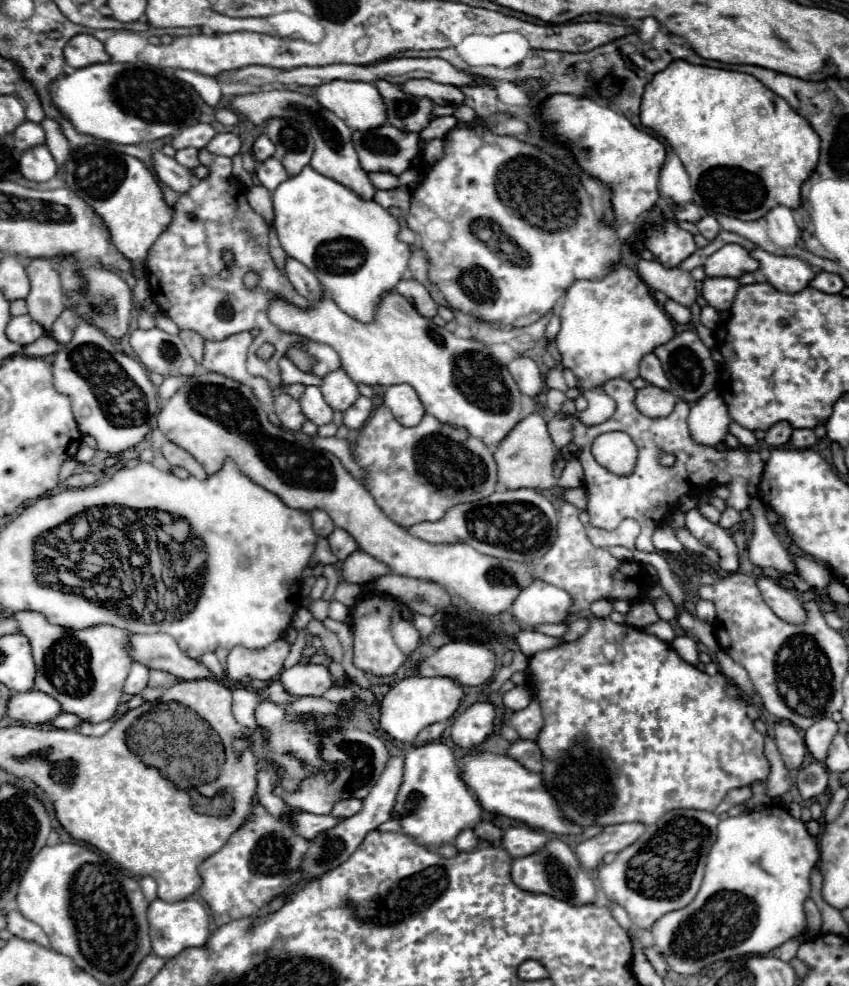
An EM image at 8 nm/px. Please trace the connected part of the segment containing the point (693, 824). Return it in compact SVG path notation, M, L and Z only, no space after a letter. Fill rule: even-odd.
M674 809L668 811L660 821L646 827L644 835L632 843L628 849L620 851L616 861L604 863L598 867L598 881L606 893L606 897L626 909L632 923L640 929L652 929L654 921L660 919L664 913L684 909L684 905L690 905L702 885L704 877L704 865L706 857L710 853L710 847L716 843L718 837L718 823L720 817L710 811L696 811L696 809Z

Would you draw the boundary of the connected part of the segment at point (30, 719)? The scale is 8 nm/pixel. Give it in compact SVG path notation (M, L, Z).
M36 689L26 693L14 693L8 699L8 717L22 723L42 725L54 719L58 713L60 713L60 703Z

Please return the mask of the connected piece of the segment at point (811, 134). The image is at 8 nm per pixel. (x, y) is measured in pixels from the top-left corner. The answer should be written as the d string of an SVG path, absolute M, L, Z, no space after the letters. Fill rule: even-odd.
M672 61L646 85L640 117L646 127L654 129L672 145L690 175L694 203L712 213L756 221L776 205L798 209L800 187L816 171L820 151L820 137L816 137L816 131L782 97L748 73Z

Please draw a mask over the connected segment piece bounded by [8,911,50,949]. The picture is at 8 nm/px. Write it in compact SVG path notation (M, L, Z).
M18 911L8 913L8 931L16 937L22 937L24 941L36 941L38 945L44 945L46 949L50 949L50 941L46 933L36 923L24 919Z

